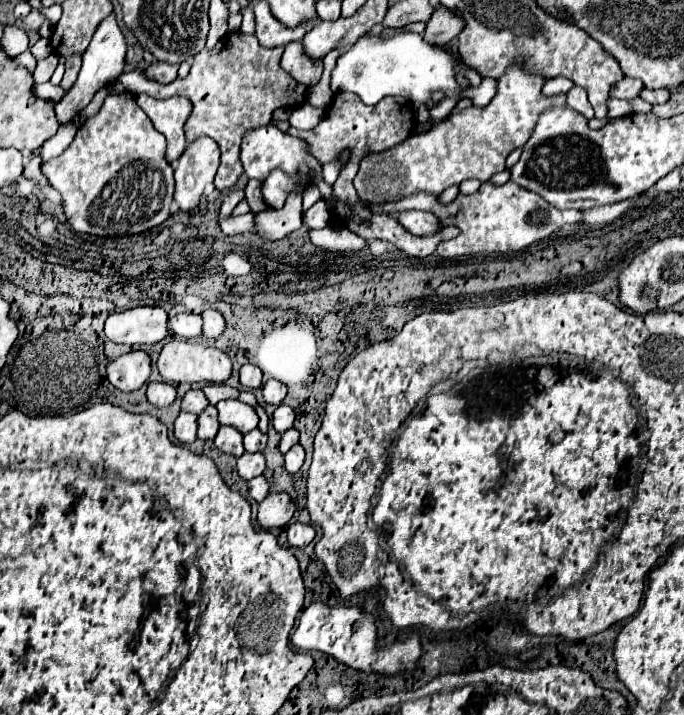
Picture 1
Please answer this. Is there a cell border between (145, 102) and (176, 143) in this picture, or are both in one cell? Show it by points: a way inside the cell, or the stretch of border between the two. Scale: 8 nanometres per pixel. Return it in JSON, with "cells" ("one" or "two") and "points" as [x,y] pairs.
{"cells":"one","points":[[162,123]]}

